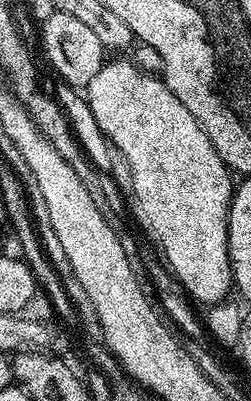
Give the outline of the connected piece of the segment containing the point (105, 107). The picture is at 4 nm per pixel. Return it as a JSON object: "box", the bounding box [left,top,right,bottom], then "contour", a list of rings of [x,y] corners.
{"box":[87,58,235,306],"contour":[[[113,58],[102,64],[99,74],[95,74],[95,78],[91,78],[87,89],[87,99],[91,113],[94,114],[99,128],[112,147],[119,153],[120,159],[121,156],[125,159],[124,167],[129,170],[130,178],[133,179],[131,196],[137,199],[137,208],[141,211],[141,220],[145,223],[146,230],[153,235],[152,243],[159,246],[160,255],[163,257],[169,272],[175,277],[176,283],[182,289],[185,287],[186,290],[184,289],[184,291],[194,301],[197,299],[199,303],[205,304],[204,306],[222,303],[228,297],[225,295],[229,291],[232,293],[235,288],[233,264],[229,261],[229,203],[233,201],[235,195],[235,180],[232,180],[234,177],[231,175],[231,169],[223,162],[223,158],[219,158],[215,146],[211,146],[211,138],[207,138],[207,134],[199,126],[199,122],[195,122],[195,118],[191,118],[191,110],[187,110],[187,106],[183,106],[183,102],[179,102],[179,98],[175,98],[175,94],[171,94],[171,90],[166,86],[164,79],[158,78],[154,73],[142,71],[129,58]]]}

